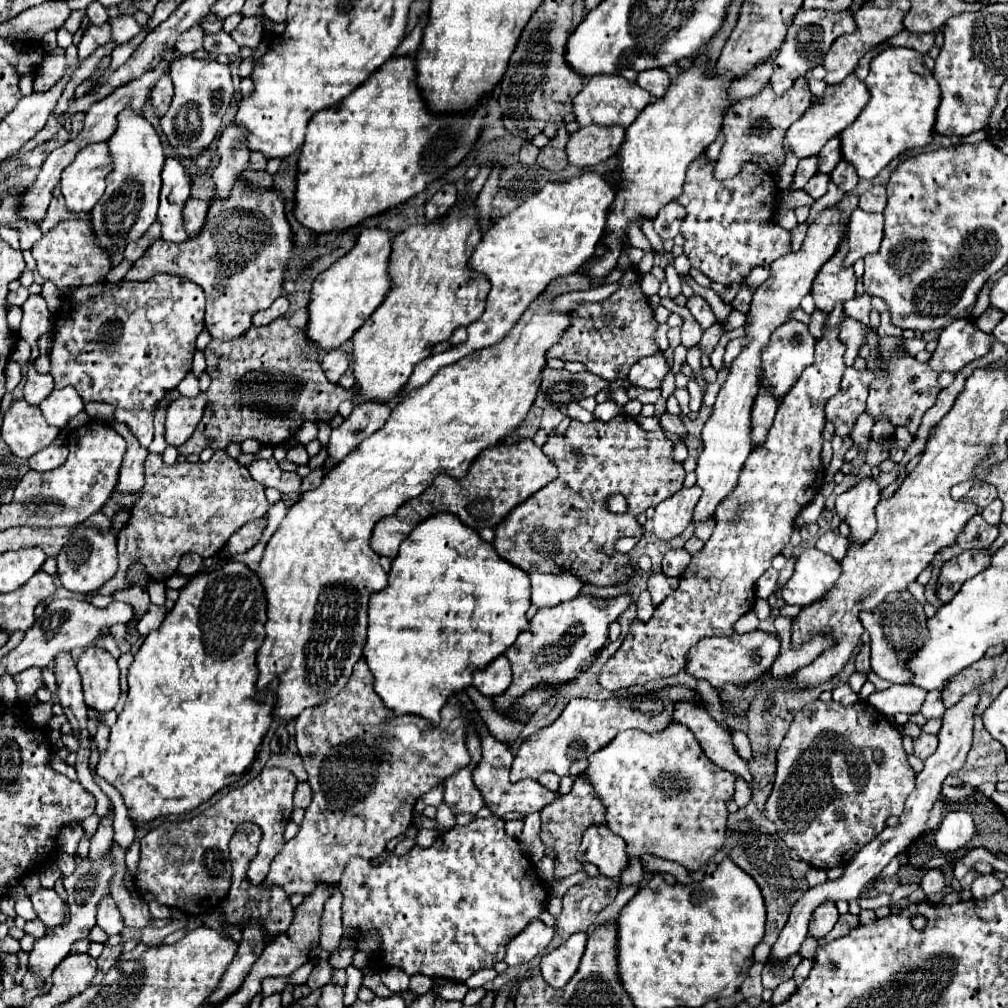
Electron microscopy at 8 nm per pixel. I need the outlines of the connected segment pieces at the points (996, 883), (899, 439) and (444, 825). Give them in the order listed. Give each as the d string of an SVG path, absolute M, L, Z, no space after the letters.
M981 874L975 878L975 882L971 884L971 892L973 892L973 898L977 900L987 900L989 896L993 896L995 892L999 892L1003 888L1001 880L997 880L993 874Z
M897 427L894 437L896 444L903 449L907 449L909 445L913 442L913 436L905 427Z
M441 804L441 806L437 808L435 822L437 822L437 828L439 828L439 830L447 830L447 828L453 828L453 826L456 825L454 814L445 804Z

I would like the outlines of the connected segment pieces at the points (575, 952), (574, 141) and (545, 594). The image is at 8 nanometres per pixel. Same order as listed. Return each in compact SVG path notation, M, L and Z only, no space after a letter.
M579 932L541 958L541 974L549 986L563 988L571 980L585 952L585 944L587 934Z
M591 124L571 134L567 142L567 156L571 166L587 168L595 166L609 156L617 154L625 138L623 126L599 126Z
M561 570L555 574L531 574L531 602L537 608L557 606L579 594L583 588L583 578L573 570Z

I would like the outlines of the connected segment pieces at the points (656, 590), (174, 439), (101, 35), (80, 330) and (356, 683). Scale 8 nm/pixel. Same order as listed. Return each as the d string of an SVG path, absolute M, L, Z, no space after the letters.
M651 574L649 582L647 582L647 590L651 594L653 606L659 606L675 588L679 586L679 578L669 578L665 574Z
M201 392L197 398L179 396L167 408L167 422L165 422L165 440L167 444L181 446L197 428L207 408L207 392Z
M109 22L101 24L101 26L89 24L87 30L81 36L81 42L77 44L77 60L83 62L87 56L91 56L95 52L97 46L107 44L107 42L111 42L111 26L109 26Z
M165 272L151 276L147 282L121 280L117 284L79 284L63 298L61 310L55 316L55 336L49 352L49 374L55 380L55 388L73 386L83 402L107 402L125 410L151 410L183 380L183 374L191 370L195 340L205 328L203 314L205 294L201 286Z
M361 658L353 666L353 674L345 688L331 702L305 708L295 726L297 748L303 758L305 770L309 774L309 786L313 790L313 802L305 810L305 818L299 826L299 834L285 842L283 850L271 862L265 886L283 886L291 894L309 894L315 882L337 884L345 872L351 858L359 856L371 860L379 856L387 842L401 836L413 820L415 802L431 788L443 784L457 770L471 764L471 754L467 750L467 728L475 726L471 712L465 704L445 706L441 710L441 722L431 724L423 716L397 716L393 710L383 706L381 698L373 690L373 674Z

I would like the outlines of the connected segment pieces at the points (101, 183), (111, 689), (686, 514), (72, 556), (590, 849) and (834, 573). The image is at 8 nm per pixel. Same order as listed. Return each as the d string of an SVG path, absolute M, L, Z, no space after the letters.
M107 142L83 148L61 174L61 192L73 214L87 216L105 192L105 176L111 172Z
M89 646L81 654L77 670L83 680L83 694L87 706L101 712L113 710L121 694L117 660L107 650Z
M691 486L691 488L681 488L671 498L657 504L653 516L655 534L661 540L671 540L679 536L691 522L693 508L699 502L699 498L701 498L701 488Z
M83 524L75 526L71 532L71 538L57 554L57 564L59 564L57 576L67 590L81 594L81 592L91 592L91 590L101 588L117 572L117 536L115 536L115 530L109 528L107 532L101 532L95 526L83 526Z
M605 824L593 826L587 830L587 834L583 834L583 842L577 850L577 860L595 864L599 872L609 878L619 878L629 866L625 848L625 840L613 834Z
M815 546L803 548L797 558L795 572L783 586L783 600L801 608L821 600L839 580L841 566Z

